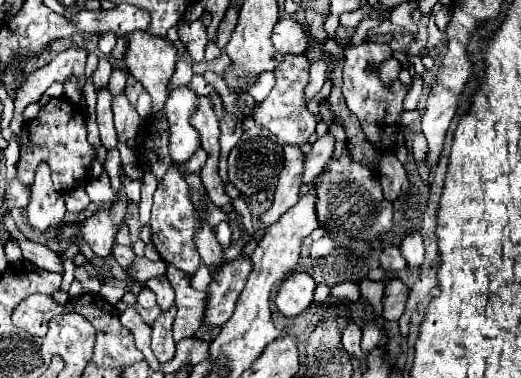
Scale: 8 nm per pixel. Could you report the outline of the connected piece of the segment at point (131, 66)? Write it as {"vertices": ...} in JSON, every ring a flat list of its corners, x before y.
{"vertices":[[134,31,130,35,126,35,128,39,128,51,126,51,126,57,124,57,124,65,126,65,126,71,130,75,134,75,142,87,150,93,152,97,152,113,154,111,160,111,170,95,168,91,168,85,170,85,170,79,174,75,174,65,176,65,176,47,168,41,168,39,162,39,162,37,154,37,146,31]]}

